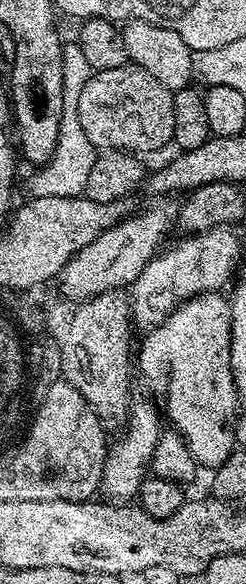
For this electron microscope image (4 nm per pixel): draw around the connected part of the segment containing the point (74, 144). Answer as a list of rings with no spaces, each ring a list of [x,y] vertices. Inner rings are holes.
[[[75,41],[66,42],[63,46],[63,121],[59,121],[59,141],[55,145],[51,161],[34,174],[37,176],[29,183],[28,194],[34,199],[84,196],[87,176],[91,174],[91,165],[95,165],[99,151],[91,145],[91,141],[87,141],[87,136],[79,125],[76,110],[79,93],[82,92],[83,85],[87,85],[92,74],[91,65],[87,65],[87,57],[83,57],[83,49],[79,44]]]

